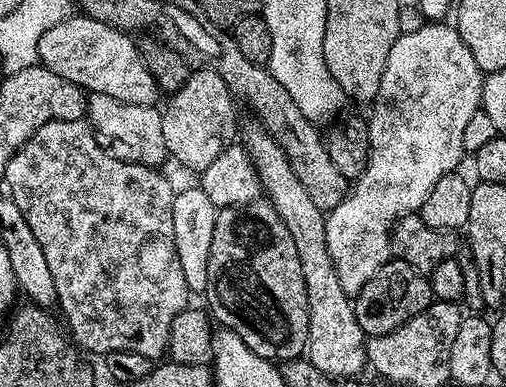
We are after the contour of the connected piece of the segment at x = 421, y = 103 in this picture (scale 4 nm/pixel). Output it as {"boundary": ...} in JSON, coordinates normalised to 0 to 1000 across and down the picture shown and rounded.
{"boundary":[[[836,57],[830,65],[814,83],[791,88],[777,109],[777,129],[769,129],[761,191],[753,191],[753,222],[731,271],[733,300],[725,310],[725,437],[692,478],[678,519],[644,550],[642,625],[650,625],[650,667],[658,667],[658,698],[666,698],[674,749],[696,770],[708,765],[721,729],[775,669],[773,592],[781,571],[791,558],[826,550],[832,525],[830,499],[810,496],[765,444],[852,444],[850,473],[872,470],[879,450],[901,442],[919,411],[919,326],[955,266],[958,189],[943,171],[905,78],[883,57]]]}

